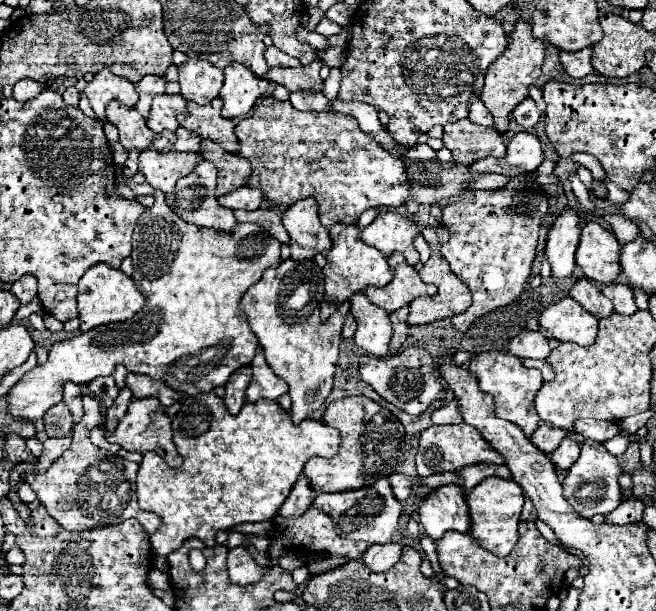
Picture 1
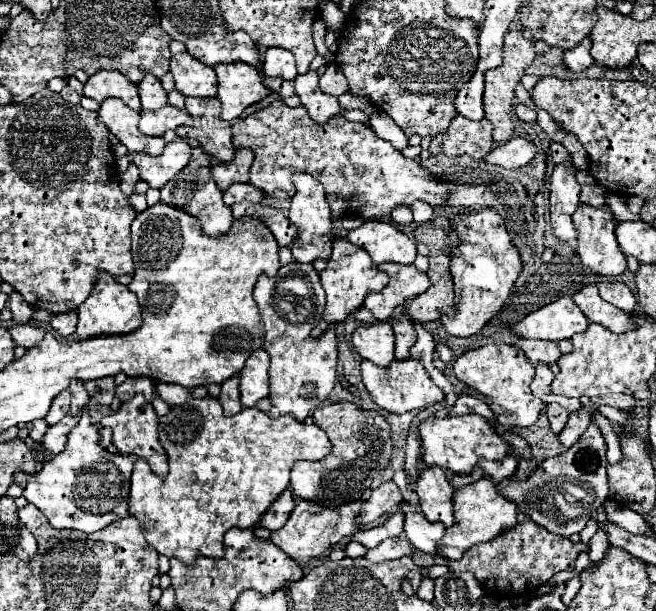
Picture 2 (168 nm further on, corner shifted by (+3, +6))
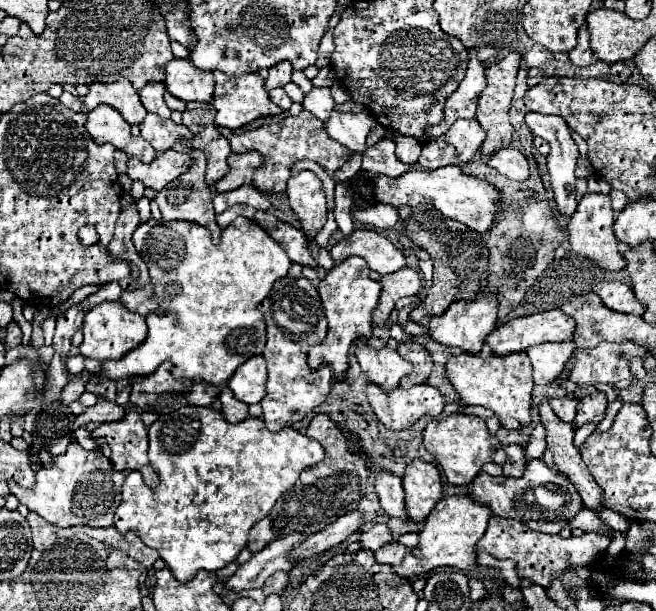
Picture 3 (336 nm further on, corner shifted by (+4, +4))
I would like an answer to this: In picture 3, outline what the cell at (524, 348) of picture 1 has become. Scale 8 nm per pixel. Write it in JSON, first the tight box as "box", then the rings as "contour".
{"box":[528,340,576,384],"contour":[[[572,340],[560,342],[560,344],[540,344],[528,348],[528,356],[532,360],[532,376],[534,384],[552,384],[566,362],[570,360],[572,352],[576,350],[576,344]]]}

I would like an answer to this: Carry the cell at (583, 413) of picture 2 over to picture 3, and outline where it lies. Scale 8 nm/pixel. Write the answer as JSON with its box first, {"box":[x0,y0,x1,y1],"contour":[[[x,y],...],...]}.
{"box":[574,392,606,428],"contour":[[[596,392],[588,398],[582,398],[578,402],[578,414],[576,414],[576,420],[574,420],[574,426],[580,428],[584,426],[586,422],[594,422],[598,424],[602,418],[604,418],[604,412],[606,412],[606,396],[602,392]]]}

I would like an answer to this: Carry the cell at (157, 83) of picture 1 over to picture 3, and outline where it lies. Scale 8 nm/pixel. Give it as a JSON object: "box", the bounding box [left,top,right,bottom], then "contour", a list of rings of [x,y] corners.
{"box":[138,82,170,118],"contour":[[[148,82],[138,94],[140,94],[140,100],[148,112],[154,112],[162,118],[170,118],[170,108],[166,106],[166,102],[162,98],[164,92],[166,92],[164,82]]]}

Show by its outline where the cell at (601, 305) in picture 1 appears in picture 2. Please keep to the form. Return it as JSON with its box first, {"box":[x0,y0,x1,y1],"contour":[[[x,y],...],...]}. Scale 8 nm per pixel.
{"box":[573,284,637,334],"contour":[[[589,284],[583,290],[579,290],[573,296],[573,302],[579,306],[579,310],[587,316],[589,322],[601,324],[615,334],[623,334],[623,332],[629,332],[631,328],[633,330],[637,328],[631,314],[625,314],[619,308],[615,308],[613,304],[601,300],[595,284]]]}

